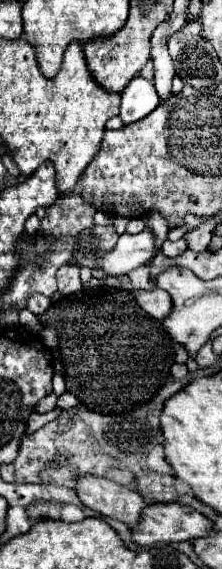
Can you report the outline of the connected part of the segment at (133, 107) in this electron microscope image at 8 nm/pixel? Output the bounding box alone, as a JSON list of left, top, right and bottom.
[121,78,159,124]

